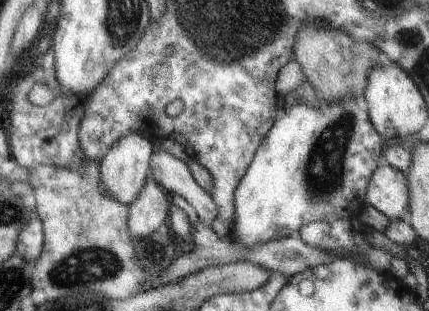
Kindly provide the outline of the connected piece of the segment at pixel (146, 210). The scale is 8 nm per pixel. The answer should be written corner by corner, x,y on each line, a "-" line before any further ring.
148,177
140,193
127,205
127,230
132,241
163,229
168,210
161,187

